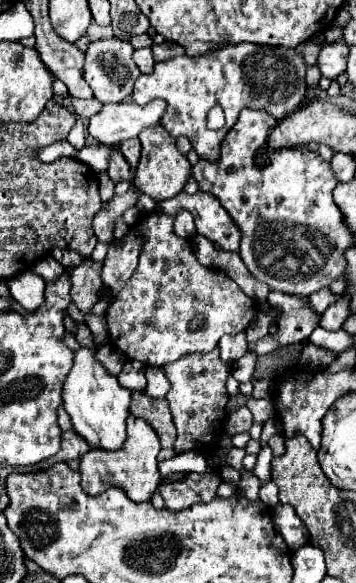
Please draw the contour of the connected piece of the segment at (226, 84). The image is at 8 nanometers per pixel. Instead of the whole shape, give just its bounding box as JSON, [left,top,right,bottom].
[133,44,307,160]

